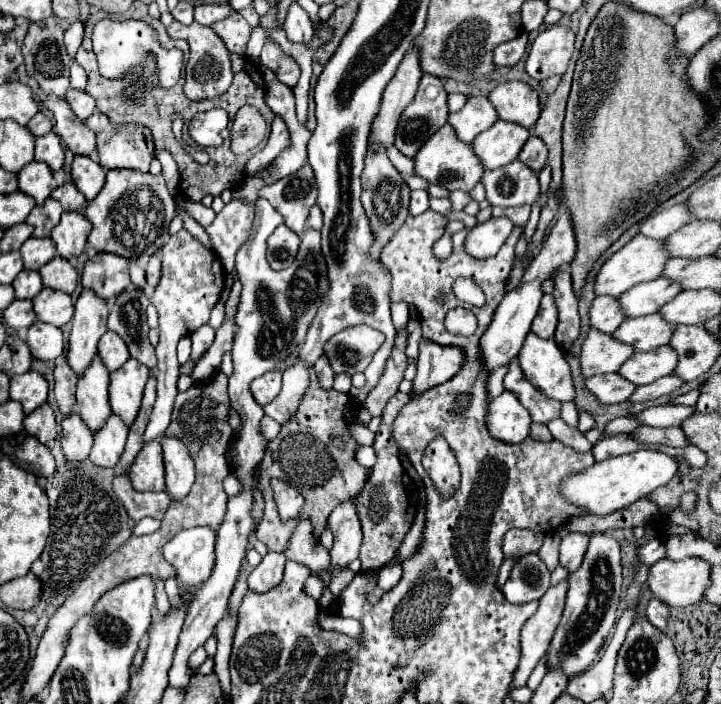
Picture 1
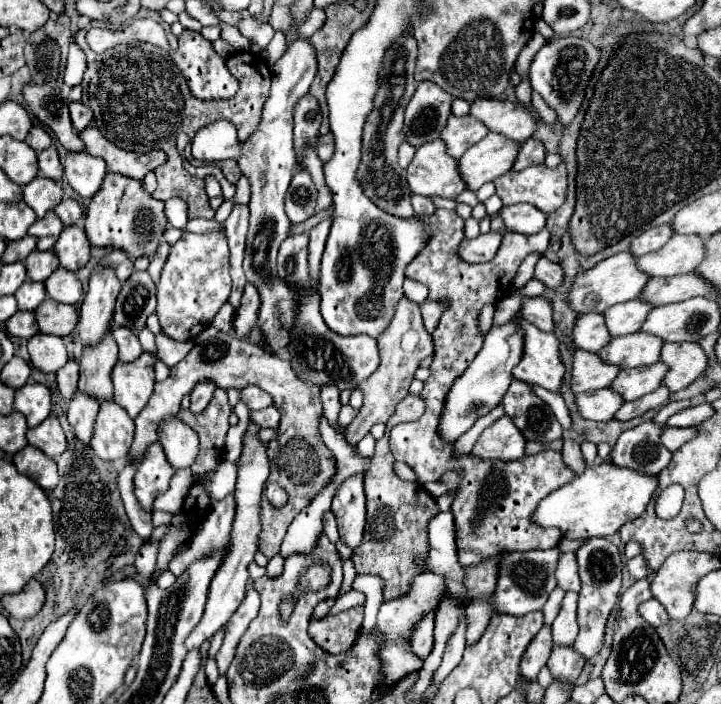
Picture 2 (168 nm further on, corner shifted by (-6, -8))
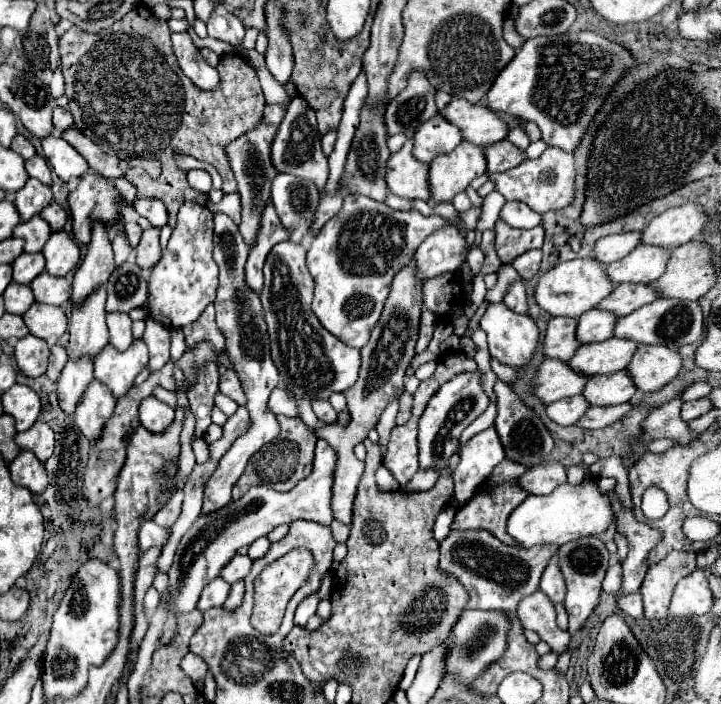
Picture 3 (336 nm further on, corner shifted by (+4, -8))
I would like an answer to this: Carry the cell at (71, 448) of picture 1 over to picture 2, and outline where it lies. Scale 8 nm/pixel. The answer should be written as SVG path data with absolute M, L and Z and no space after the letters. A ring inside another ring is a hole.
M77 391L69 401L67 419L69 419L71 427L75 429L75 435L83 443L91 441L97 411L99 411L99 401L95 401L95 397L91 397L91 395L85 395L83 391Z

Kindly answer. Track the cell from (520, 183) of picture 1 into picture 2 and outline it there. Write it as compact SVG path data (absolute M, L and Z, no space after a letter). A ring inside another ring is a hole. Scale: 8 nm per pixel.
M561 161L555 169L549 169L547 165L535 165L527 167L519 173L507 171L505 175L495 179L497 195L503 199L503 205L515 205L515 203L531 203L537 209L543 209L543 213L551 213L559 209L565 203L567 197L567 165Z

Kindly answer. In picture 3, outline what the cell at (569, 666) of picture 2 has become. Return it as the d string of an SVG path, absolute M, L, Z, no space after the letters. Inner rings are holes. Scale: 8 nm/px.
M537 591L533 597L525 597L521 601L517 615L521 617L521 623L525 629L533 629L541 641L545 641L553 653L563 655L571 647L571 637L567 631L559 629L555 623L555 607L545 597L545 593Z

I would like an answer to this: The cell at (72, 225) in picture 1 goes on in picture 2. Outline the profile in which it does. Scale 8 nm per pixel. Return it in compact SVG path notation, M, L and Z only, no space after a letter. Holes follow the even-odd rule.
M65 227L55 243L55 253L59 257L59 263L67 271L79 271L89 261L91 245L87 241L87 235L81 227Z

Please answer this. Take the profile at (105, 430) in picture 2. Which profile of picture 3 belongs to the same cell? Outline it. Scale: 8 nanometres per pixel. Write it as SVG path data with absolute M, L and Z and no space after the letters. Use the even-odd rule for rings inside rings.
M93 381L85 391L81 405L77 405L75 425L89 441L95 443L101 439L105 423L107 419L111 419L113 411L115 411L113 395L109 393L109 389L105 389L105 385Z

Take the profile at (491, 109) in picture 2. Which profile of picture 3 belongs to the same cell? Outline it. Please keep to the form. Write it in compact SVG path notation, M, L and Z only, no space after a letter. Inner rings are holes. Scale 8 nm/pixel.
M453 99L441 111L441 115L461 129L465 141L475 145L489 147L497 141L503 141L509 133L507 123L495 111L481 103Z

